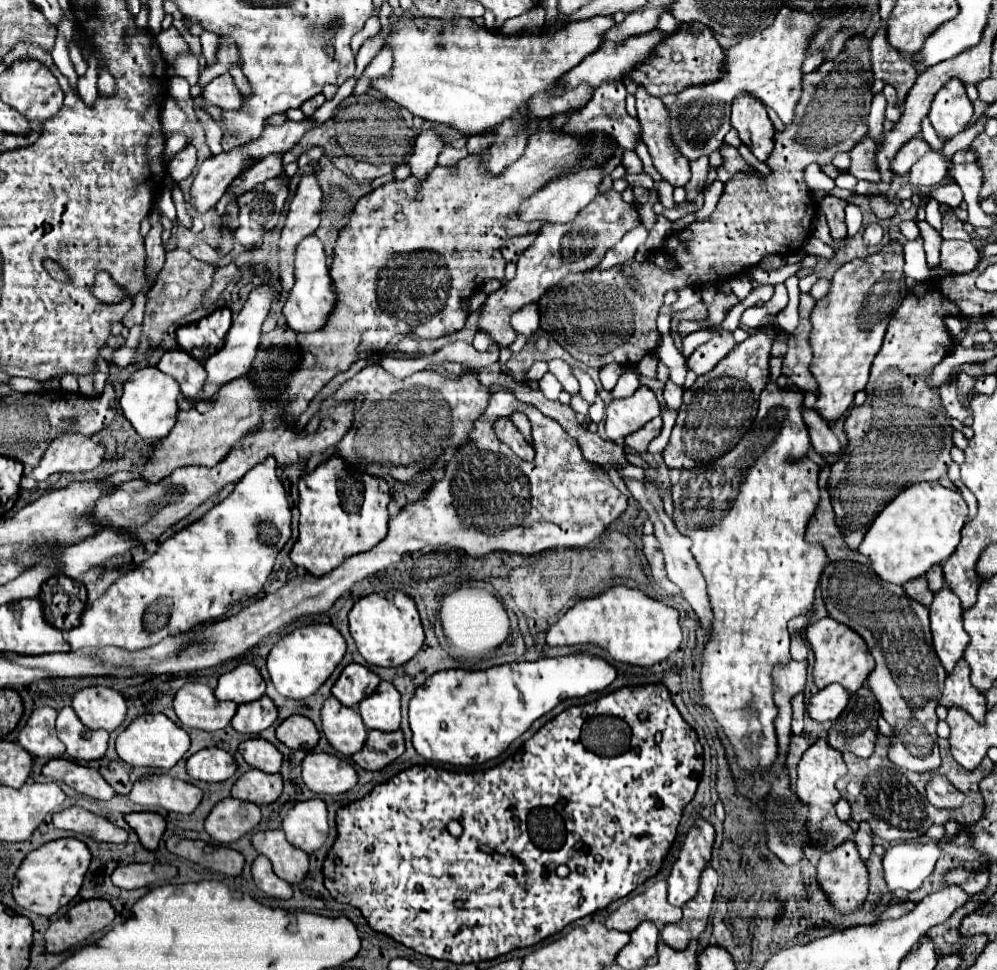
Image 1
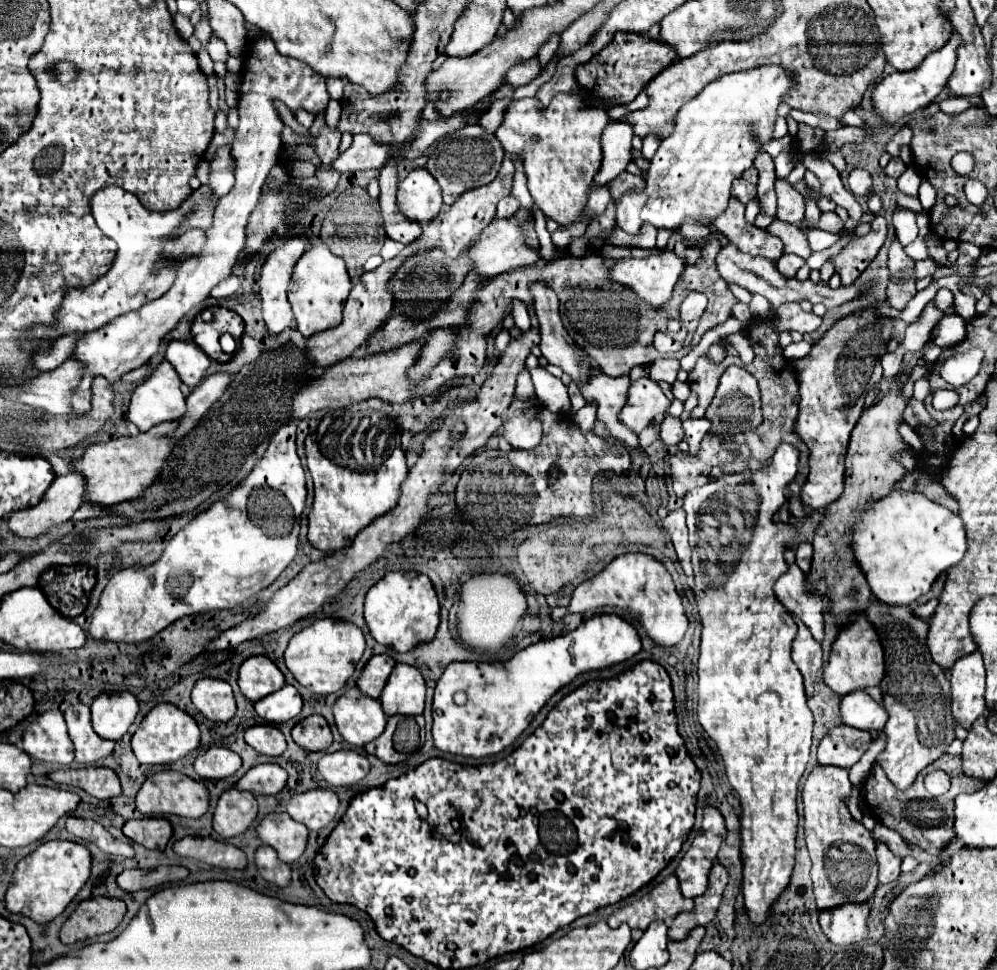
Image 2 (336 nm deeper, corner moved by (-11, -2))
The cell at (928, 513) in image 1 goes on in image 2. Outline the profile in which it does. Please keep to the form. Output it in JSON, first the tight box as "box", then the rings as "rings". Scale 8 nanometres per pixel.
{"box":[852,491,968,605],"rings":[[[894,491],[858,513],[852,549],[876,599],[892,605],[912,605],[920,595],[930,591],[942,571],[960,563],[968,541],[958,513],[930,501],[922,493]]]}

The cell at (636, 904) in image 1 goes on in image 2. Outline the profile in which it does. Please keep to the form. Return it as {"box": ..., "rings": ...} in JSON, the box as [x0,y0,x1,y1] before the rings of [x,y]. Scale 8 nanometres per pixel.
{"box":[608,875,694,929],"rings":[[[668,875],[660,885],[656,885],[650,893],[646,893],[638,901],[630,901],[624,907],[620,907],[616,913],[610,915],[608,925],[618,927],[622,923],[628,923],[632,929],[642,929],[656,921],[656,919],[674,919],[678,913],[692,911],[694,901],[684,899],[678,887],[676,875]]]}

